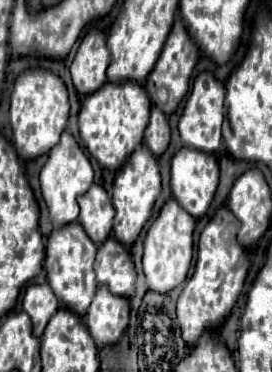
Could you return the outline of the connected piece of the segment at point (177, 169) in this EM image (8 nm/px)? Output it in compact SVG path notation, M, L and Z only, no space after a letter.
M182 147L170 161L170 187L176 201L192 217L202 217L218 187L216 155Z

